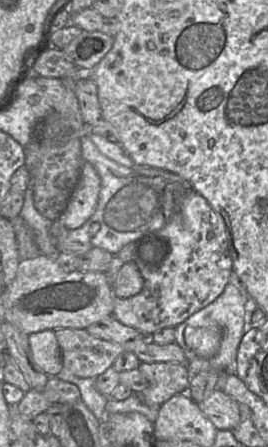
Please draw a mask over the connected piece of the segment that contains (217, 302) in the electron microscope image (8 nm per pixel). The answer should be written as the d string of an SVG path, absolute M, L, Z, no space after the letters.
M232 283L227 284L224 291L209 305L202 308L198 312L191 315L184 322L174 328L175 330L175 342L182 348L186 356L187 363L192 362L192 358L203 360L188 346L188 335L191 335L196 329L204 327L220 327L223 330L222 341L220 349L217 354L208 359L209 365L218 371L223 369L230 363L233 363L237 354L241 338L243 337L244 324L251 323L250 312L246 311L245 298L240 291Z

